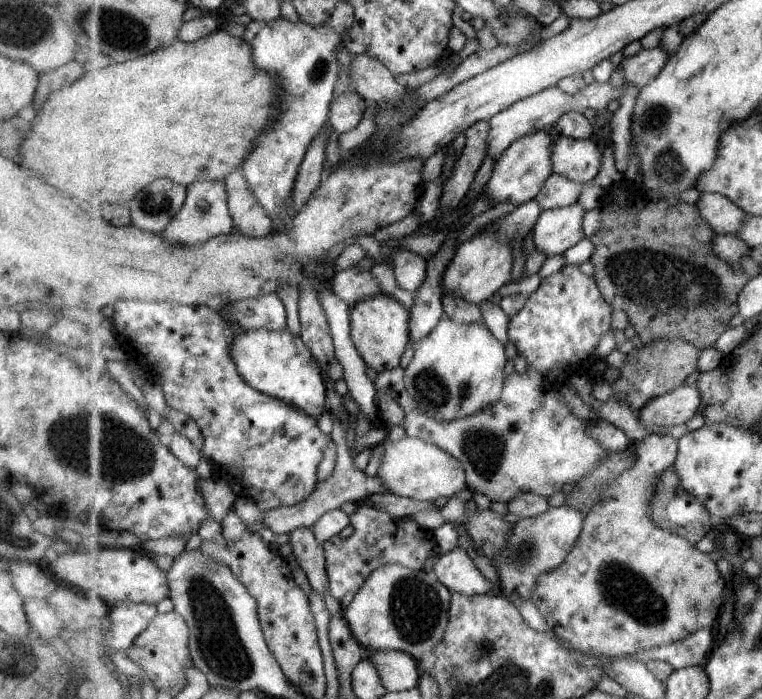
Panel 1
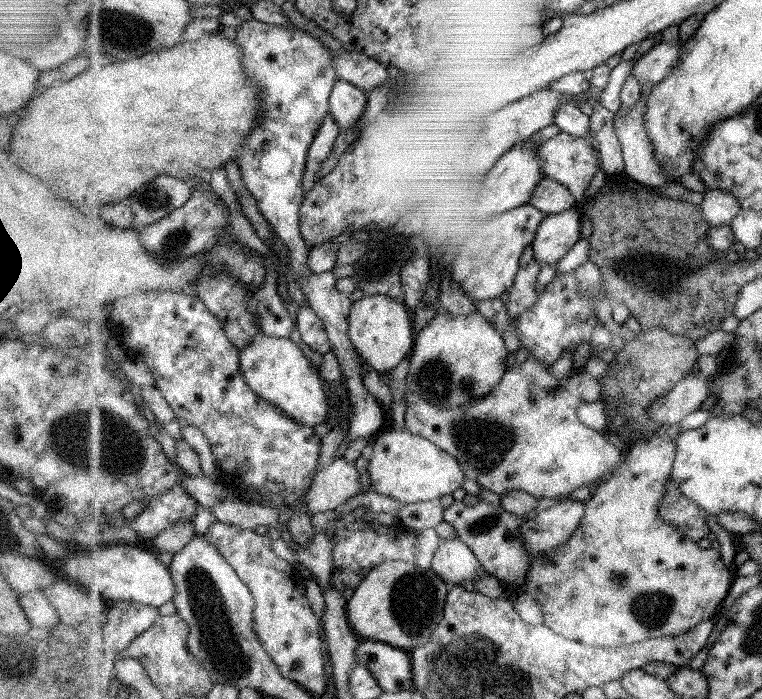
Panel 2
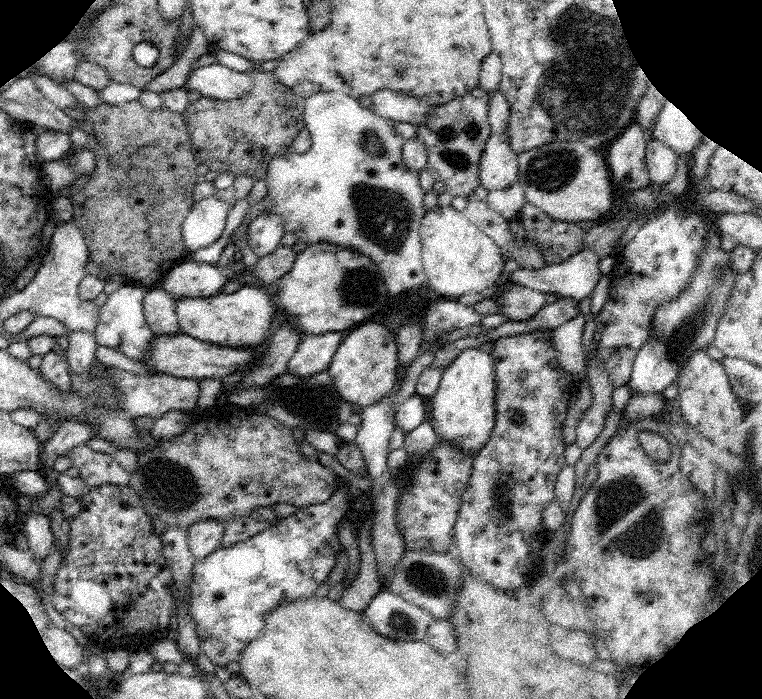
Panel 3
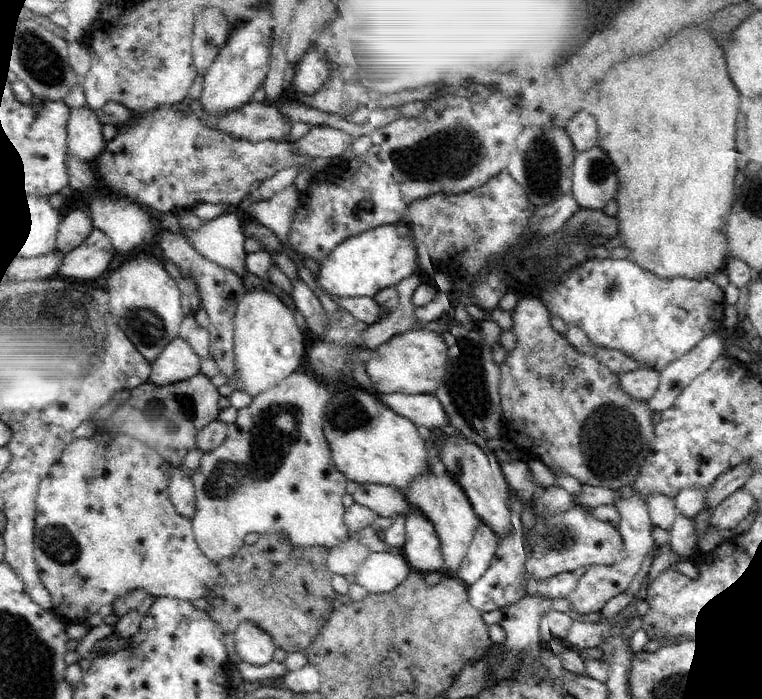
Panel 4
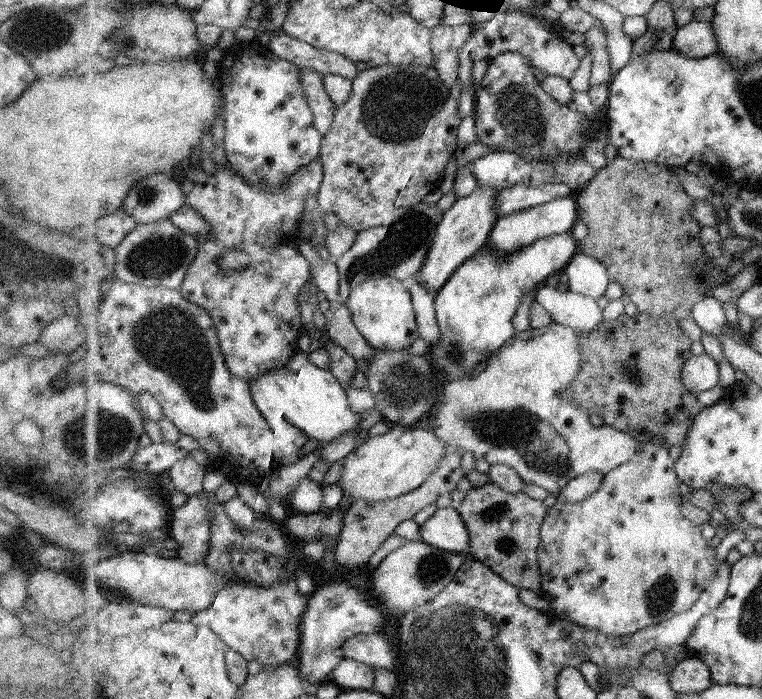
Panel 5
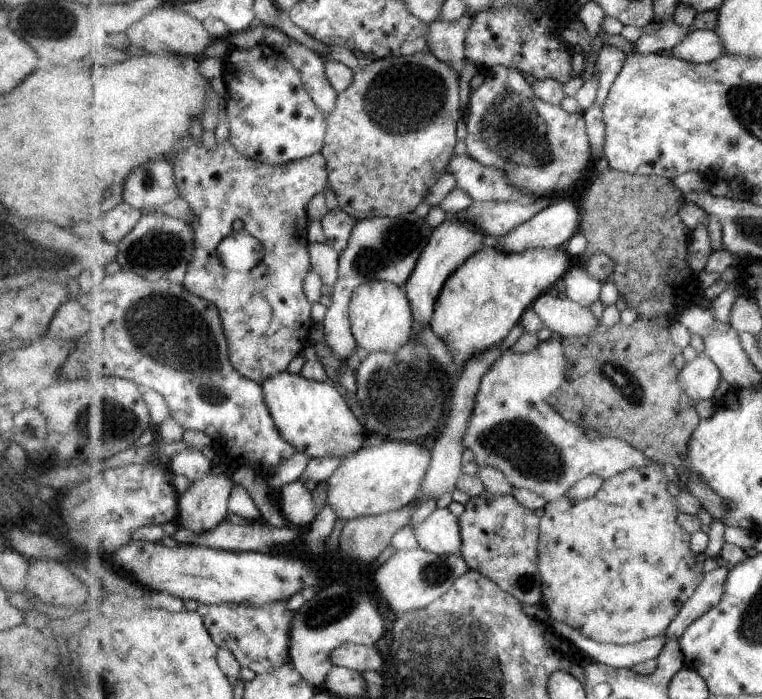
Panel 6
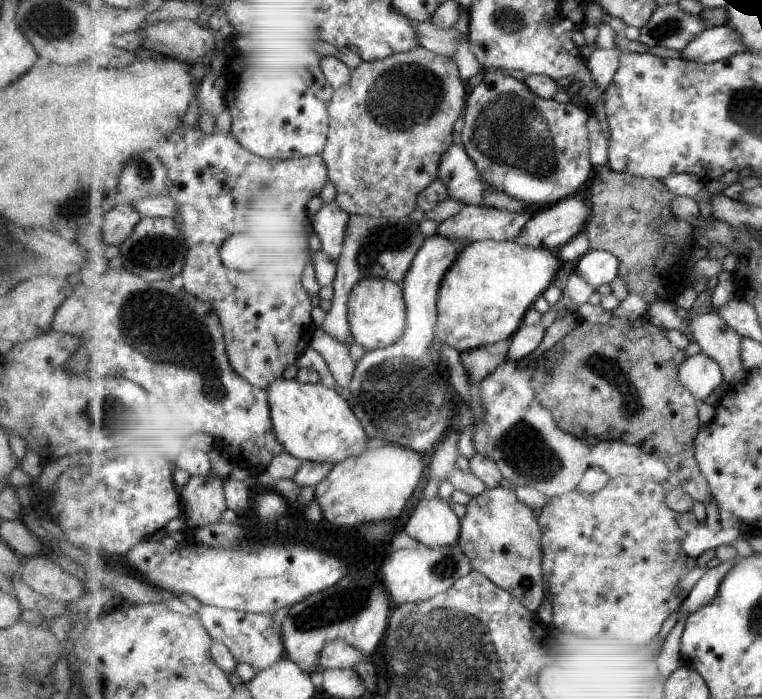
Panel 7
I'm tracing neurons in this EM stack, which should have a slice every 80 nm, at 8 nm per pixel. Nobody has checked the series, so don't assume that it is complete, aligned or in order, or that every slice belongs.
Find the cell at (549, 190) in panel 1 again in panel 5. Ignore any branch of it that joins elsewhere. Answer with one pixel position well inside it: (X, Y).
(521, 196)

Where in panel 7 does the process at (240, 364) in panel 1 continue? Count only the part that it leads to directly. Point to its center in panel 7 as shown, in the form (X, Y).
(316, 423)

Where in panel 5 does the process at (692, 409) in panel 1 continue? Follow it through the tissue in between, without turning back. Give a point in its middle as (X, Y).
(701, 373)

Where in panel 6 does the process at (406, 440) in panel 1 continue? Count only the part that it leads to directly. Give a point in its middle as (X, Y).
(376, 481)

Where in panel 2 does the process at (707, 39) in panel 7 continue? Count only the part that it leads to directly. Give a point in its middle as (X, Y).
(661, 62)

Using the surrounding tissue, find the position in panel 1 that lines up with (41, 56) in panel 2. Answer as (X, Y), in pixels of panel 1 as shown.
(41, 56)

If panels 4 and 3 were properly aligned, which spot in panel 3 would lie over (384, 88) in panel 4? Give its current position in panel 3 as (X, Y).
(587, 496)

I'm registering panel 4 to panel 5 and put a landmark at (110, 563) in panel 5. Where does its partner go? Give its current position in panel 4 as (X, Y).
(269, 42)

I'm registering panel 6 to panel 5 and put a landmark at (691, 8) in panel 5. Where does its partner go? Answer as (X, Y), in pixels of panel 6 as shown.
(687, 17)

